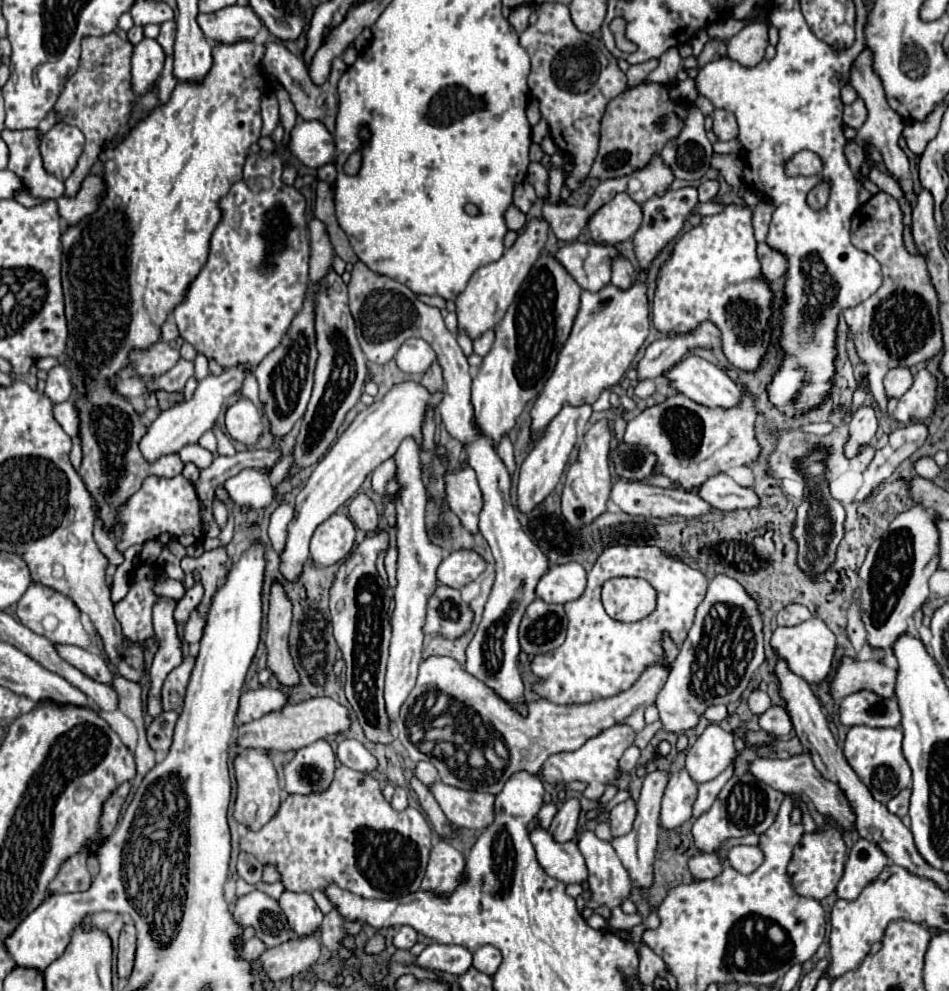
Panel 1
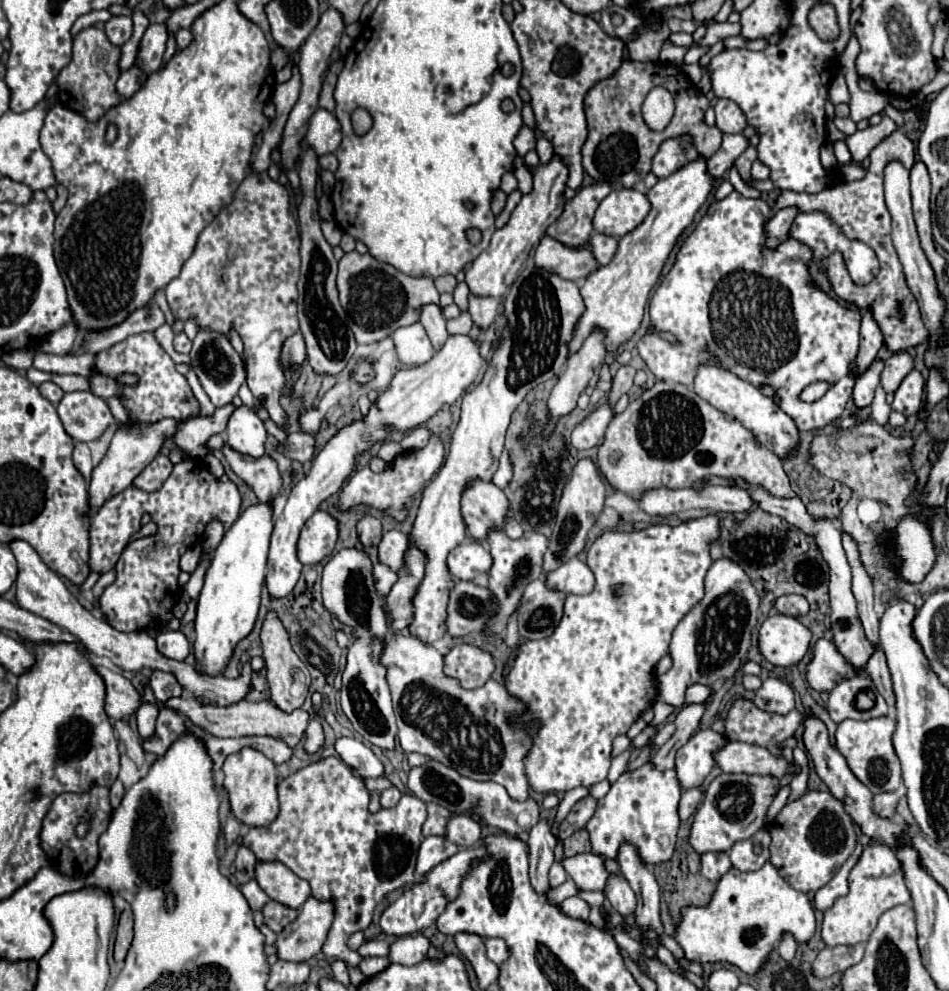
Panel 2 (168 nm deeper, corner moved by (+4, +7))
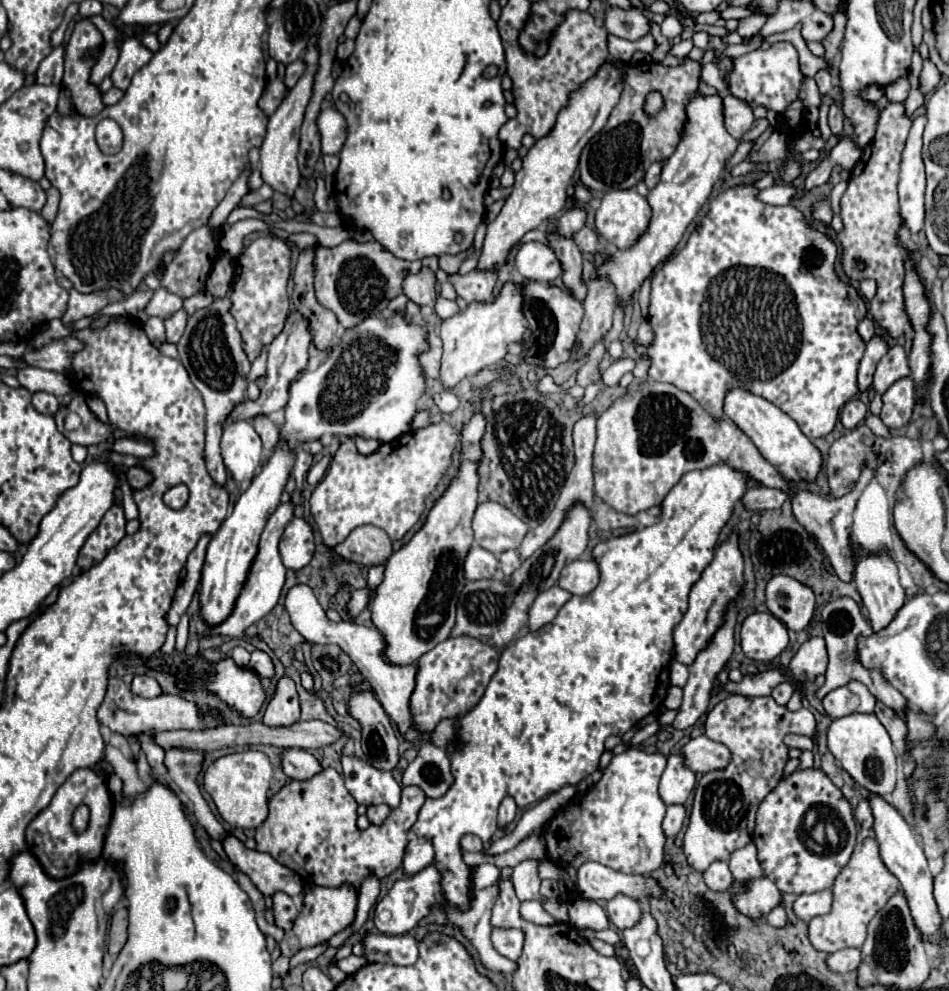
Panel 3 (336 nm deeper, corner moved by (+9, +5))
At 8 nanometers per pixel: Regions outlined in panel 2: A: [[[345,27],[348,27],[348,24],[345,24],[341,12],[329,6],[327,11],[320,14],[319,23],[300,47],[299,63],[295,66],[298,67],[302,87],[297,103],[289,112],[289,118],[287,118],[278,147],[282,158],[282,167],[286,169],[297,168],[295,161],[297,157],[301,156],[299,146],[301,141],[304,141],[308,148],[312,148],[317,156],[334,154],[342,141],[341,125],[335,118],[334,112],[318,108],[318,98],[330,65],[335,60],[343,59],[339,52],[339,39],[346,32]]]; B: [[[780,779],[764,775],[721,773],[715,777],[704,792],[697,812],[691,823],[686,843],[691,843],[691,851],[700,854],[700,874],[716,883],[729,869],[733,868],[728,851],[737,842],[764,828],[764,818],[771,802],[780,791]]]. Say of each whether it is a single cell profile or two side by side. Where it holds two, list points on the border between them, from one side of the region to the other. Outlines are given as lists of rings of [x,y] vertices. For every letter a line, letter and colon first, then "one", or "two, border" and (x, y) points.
A: two, border (317, 107), (307, 121), (303, 140)
B: two, border (727, 852), (707, 851), (700, 854)

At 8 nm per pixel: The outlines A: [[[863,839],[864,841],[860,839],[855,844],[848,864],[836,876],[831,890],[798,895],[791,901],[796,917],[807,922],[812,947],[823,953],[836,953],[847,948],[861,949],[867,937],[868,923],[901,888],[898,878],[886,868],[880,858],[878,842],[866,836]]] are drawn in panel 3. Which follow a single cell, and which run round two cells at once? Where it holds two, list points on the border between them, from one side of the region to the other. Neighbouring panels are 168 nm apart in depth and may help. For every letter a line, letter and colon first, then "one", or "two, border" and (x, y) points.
A: two, border (831, 890), (831, 904), (827, 913), (816, 915), (807, 922)

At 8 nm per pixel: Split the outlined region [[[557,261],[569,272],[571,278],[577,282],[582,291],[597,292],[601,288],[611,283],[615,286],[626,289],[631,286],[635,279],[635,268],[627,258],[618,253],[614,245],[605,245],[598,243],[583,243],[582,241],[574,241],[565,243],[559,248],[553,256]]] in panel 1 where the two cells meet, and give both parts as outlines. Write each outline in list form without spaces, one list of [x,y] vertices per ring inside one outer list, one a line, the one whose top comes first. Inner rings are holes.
[[[574,241],[565,243],[559,248],[553,256],[557,261],[569,272],[571,278],[577,282],[582,288],[582,291],[597,292],[601,288],[610,283],[611,264],[614,255],[618,255],[617,249],[614,245],[605,245],[598,243],[583,243],[582,241]]]
[[[620,253],[614,255],[610,267],[610,283],[621,289],[631,286],[635,279],[635,268],[633,267],[633,264],[624,255]]]

